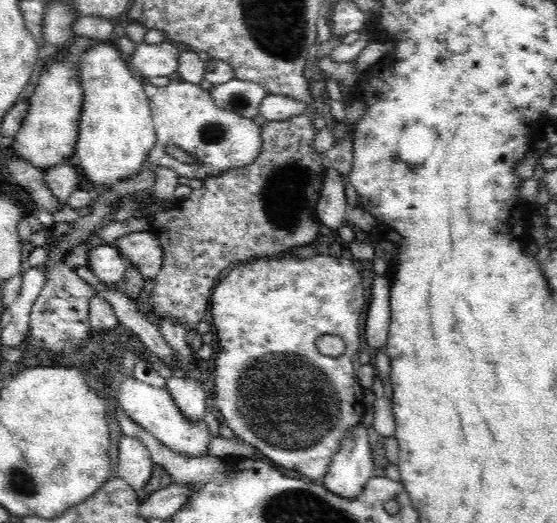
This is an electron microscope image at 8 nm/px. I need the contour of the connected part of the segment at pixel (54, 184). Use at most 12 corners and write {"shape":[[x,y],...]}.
{"shape":[[75,163],[44,170],[45,181],[59,205],[80,185]]}

